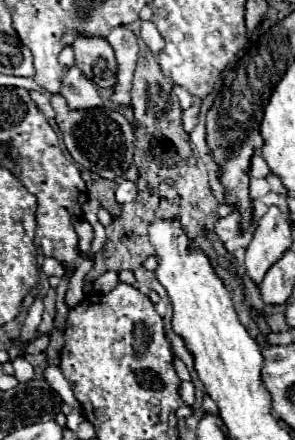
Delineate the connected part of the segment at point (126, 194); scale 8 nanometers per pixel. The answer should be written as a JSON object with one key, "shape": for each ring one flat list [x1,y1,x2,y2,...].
{"shape":[[124,179,124,181,120,181,120,185,118,185,118,189,116,189,116,201,118,201,118,203,134,201,136,193,138,193,136,181,128,181,128,179]]}

